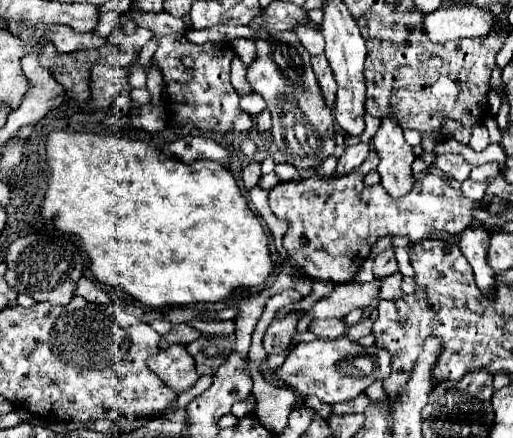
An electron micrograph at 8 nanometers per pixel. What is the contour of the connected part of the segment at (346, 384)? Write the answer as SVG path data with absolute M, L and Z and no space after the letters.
M346 336L334 340L298 342L286 360L276 368L276 380L286 382L304 398L316 394L328 404L346 402L358 396L374 380L382 380L386 374L390 374L390 354L386 354L386 350L376 346L362 348L356 342L350 342Z

